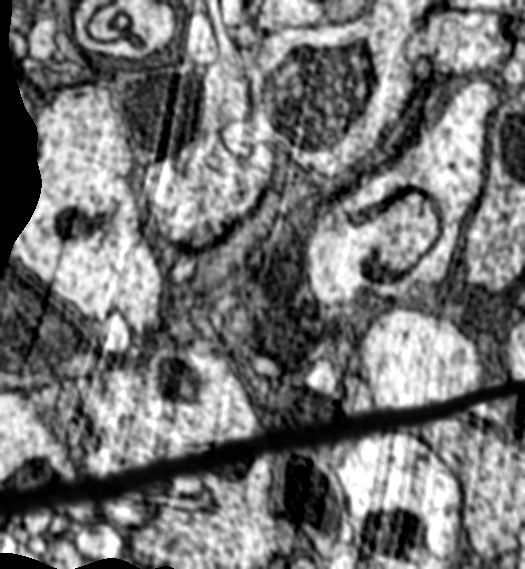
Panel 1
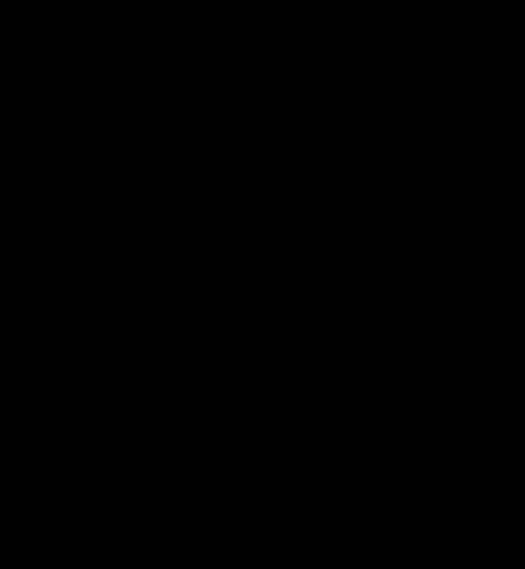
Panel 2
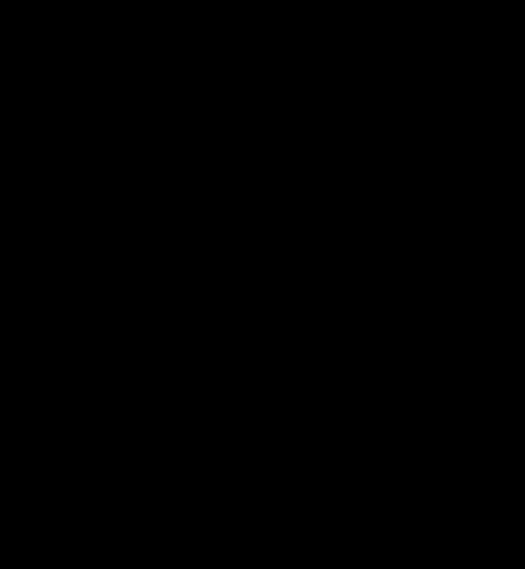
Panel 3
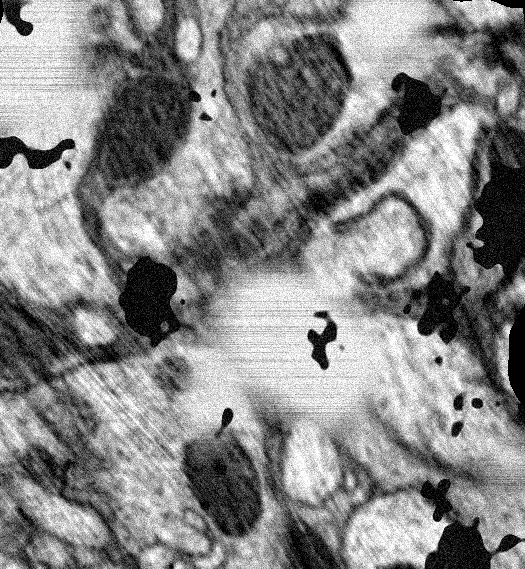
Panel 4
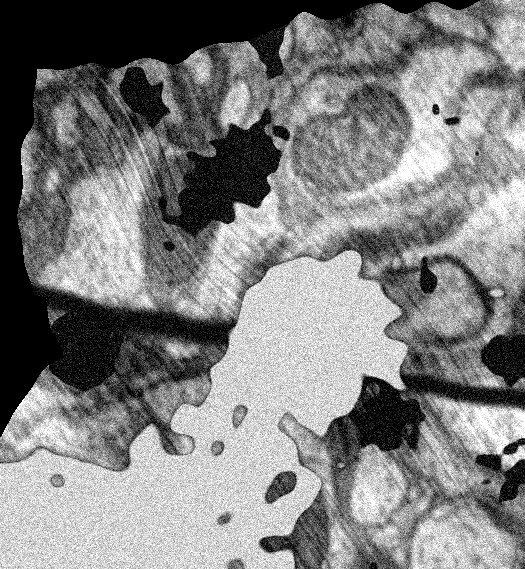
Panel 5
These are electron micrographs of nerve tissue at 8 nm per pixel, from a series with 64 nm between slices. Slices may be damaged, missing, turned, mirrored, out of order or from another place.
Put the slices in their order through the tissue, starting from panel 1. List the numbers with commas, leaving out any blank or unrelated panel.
1, 4, 5

